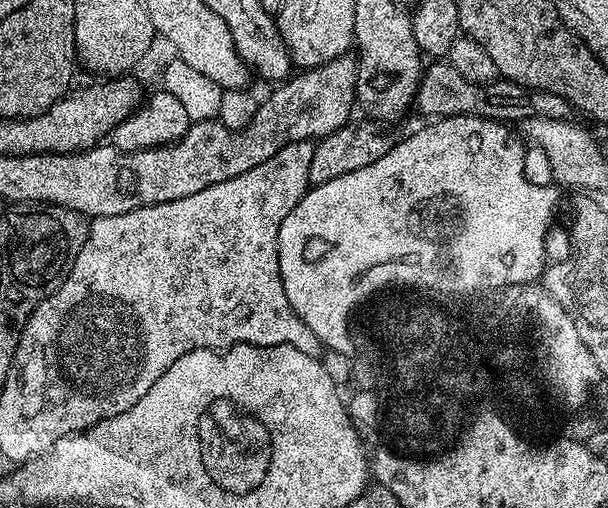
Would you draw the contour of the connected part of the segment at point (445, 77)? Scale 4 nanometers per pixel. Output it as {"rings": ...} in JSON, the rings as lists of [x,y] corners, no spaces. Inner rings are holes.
{"rings":[[[432,62],[432,64],[423,69],[420,78],[420,89],[416,92],[415,111],[421,112],[424,118],[443,118],[446,116],[481,116],[483,120],[498,120],[502,124],[509,126],[519,125],[530,118],[554,118],[555,120],[572,120],[574,109],[566,98],[558,98],[558,94],[543,92],[537,88],[527,88],[521,84],[515,84],[512,80],[497,78],[491,80],[489,84],[471,84],[454,70],[451,64],[447,62]]]}

